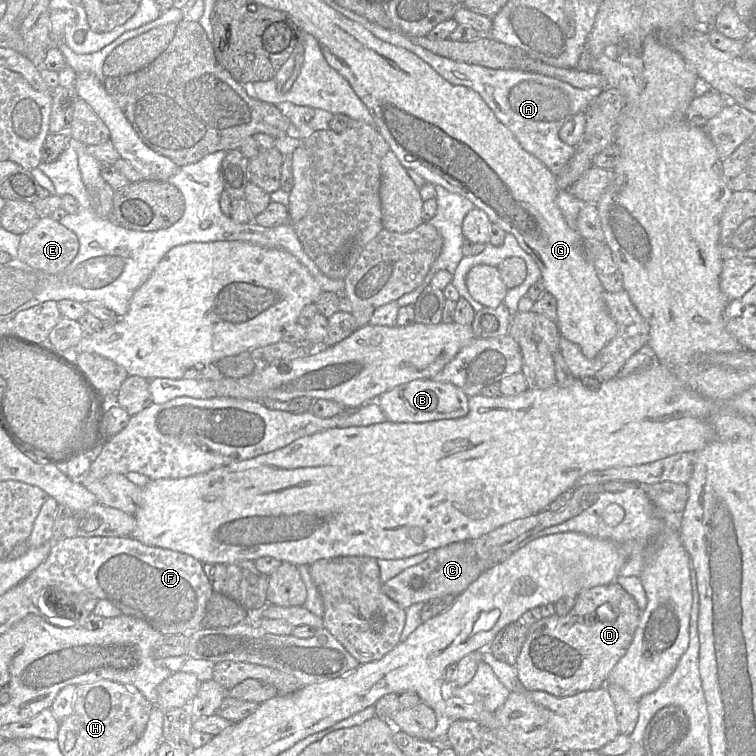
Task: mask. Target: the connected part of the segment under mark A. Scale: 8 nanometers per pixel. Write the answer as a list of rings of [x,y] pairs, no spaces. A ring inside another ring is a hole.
[[[338,4],[336,11],[361,25],[376,38],[415,54],[450,84],[465,86],[477,92],[496,118],[513,134],[520,146],[542,162],[554,176],[562,171],[573,156],[575,147],[562,142],[558,132],[574,115],[585,111],[595,99],[596,93],[575,88],[556,78],[534,72],[491,69],[458,62],[414,44],[403,33],[385,29]]]

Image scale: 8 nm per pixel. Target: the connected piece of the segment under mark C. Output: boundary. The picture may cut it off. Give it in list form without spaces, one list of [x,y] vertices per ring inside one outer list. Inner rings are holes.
[[[458,541],[431,552],[428,558],[414,566],[404,569],[395,577],[382,584],[382,591],[403,609],[415,603],[445,596],[458,596],[482,573],[480,560],[476,557],[472,544]]]

